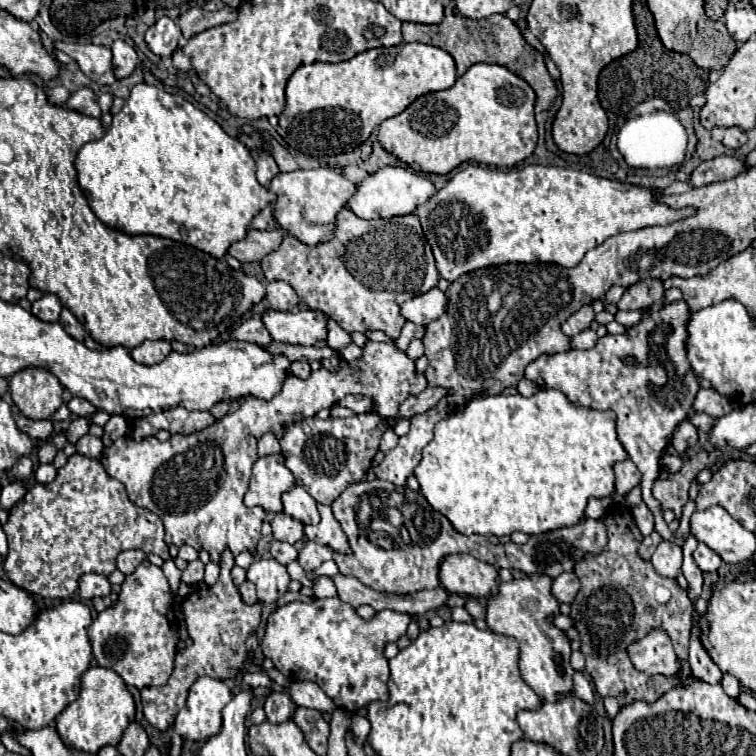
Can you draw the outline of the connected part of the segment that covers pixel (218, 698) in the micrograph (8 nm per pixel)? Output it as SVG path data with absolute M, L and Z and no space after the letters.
M199 678L187 696L187 706L175 718L175 732L185 740L201 742L221 730L221 712L231 702L231 690L223 680Z

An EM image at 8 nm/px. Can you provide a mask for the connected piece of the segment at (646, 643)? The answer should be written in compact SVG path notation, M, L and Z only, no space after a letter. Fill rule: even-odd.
M655 628L645 638L629 646L629 658L639 672L675 676L679 672L679 660L675 658L671 640L663 630Z

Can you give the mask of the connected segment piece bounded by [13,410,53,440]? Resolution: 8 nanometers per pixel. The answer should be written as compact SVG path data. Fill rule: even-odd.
M13 410L13 418L17 422L17 428L25 434L29 434L31 438L39 438L39 440L47 440L53 434L53 424L51 420L29 420L25 418L21 412Z

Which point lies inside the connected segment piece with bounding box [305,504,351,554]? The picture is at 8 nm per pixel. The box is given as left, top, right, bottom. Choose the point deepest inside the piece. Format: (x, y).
(328, 532)

